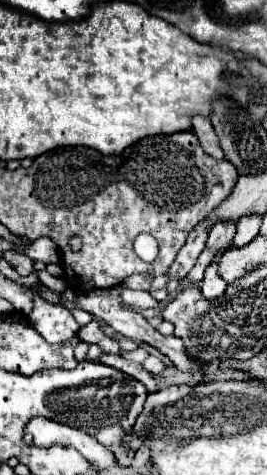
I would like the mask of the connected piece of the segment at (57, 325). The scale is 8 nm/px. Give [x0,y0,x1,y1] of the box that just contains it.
[28,296,80,344]

